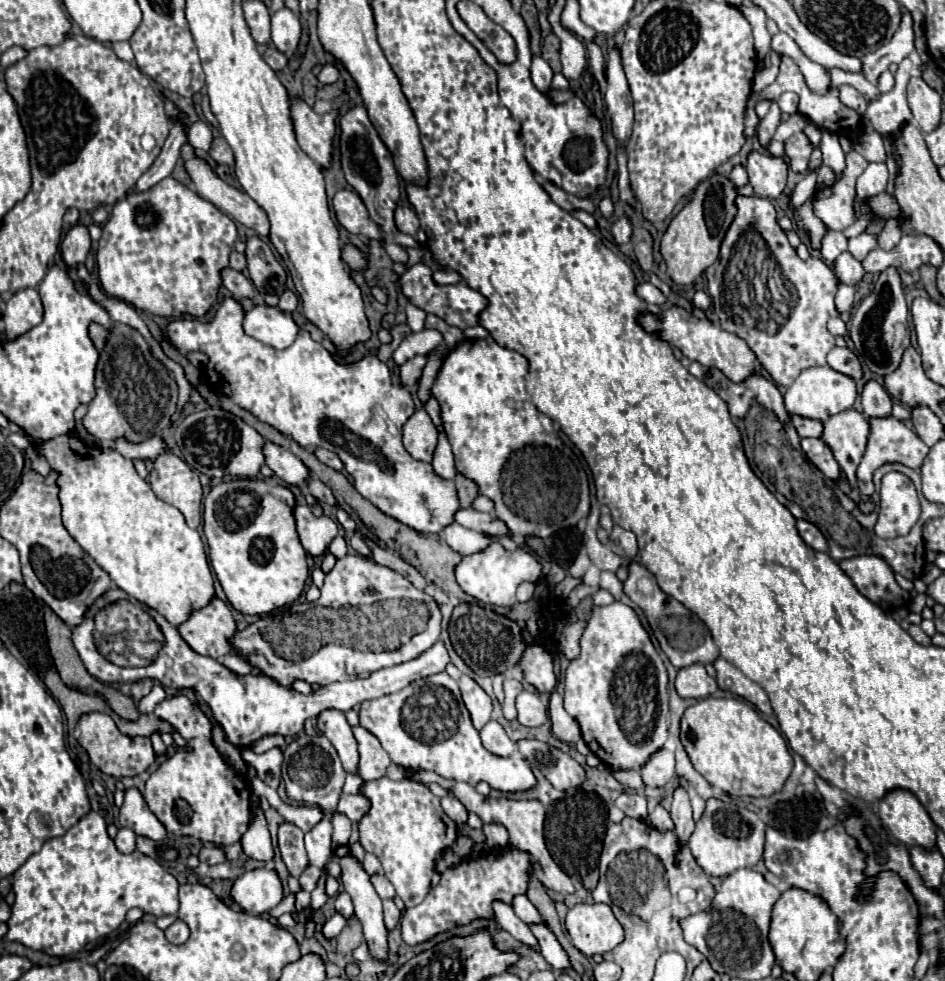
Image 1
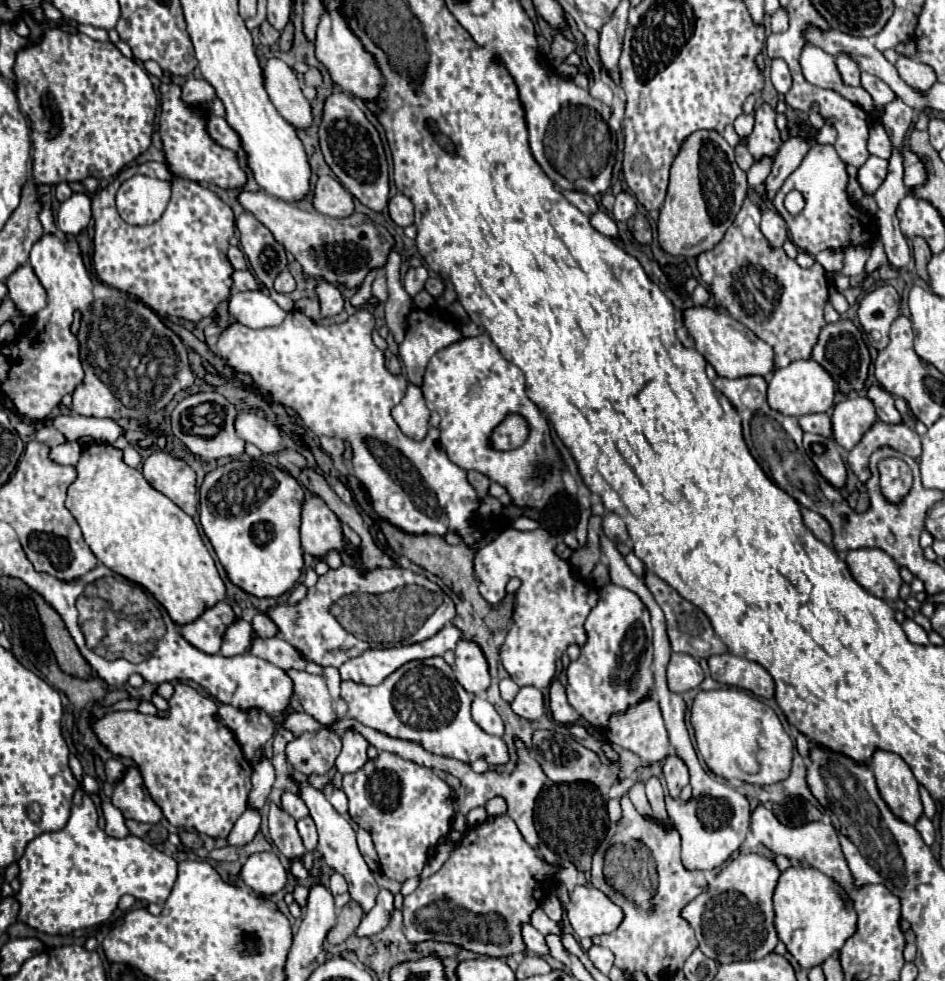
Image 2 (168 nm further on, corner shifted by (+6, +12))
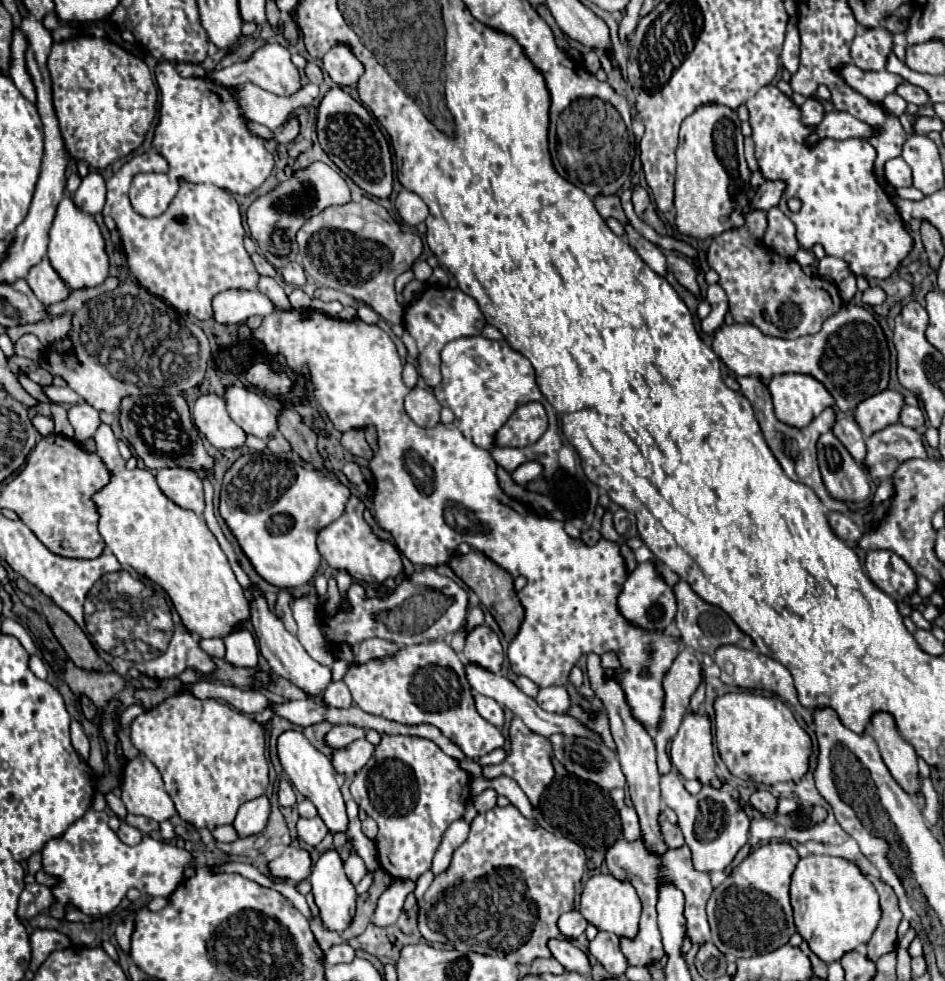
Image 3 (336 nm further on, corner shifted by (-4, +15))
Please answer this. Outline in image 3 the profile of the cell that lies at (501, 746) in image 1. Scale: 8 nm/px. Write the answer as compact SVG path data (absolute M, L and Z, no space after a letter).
M476 693L476 695L474 695L474 703L476 703L478 713L480 713L486 721L490 721L492 725L496 725L498 729L504 725L504 711L502 711L502 707L500 707L494 699Z

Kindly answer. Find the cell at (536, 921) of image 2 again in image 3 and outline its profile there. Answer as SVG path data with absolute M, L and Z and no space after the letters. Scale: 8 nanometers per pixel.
M568 911L558 921L558 927L560 927L562 935L566 935L570 939L578 939L584 933L586 925L588 925L588 921L578 911Z

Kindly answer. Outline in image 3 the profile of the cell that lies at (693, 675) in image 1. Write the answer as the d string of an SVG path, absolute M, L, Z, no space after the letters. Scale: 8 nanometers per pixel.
M684 649L684 651L678 653L678 657L674 659L674 663L670 665L670 669L666 671L666 675L664 675L664 679L662 679L662 689L664 689L664 709L662 709L662 721L660 721L660 725L656 727L656 737L654 737L660 773L668 773L668 771L672 769L670 757L668 757L668 753L666 753L666 743L678 733L680 721L682 721L682 717L684 717L686 711L688 711L690 697L692 697L692 693L696 691L696 687L698 687L700 681L702 681L700 671L702 671L702 663L698 661L698 657L696 657L692 651Z

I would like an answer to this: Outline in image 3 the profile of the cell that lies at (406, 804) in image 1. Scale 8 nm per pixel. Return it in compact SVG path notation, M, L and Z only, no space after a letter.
M382 733L382 741L376 745L372 759L364 765L362 771L356 773L350 785L350 793L358 807L378 823L376 849L380 865L396 879L416 881L424 871L432 867L432 857L448 825L456 819L462 819L466 801L470 797L470 775L460 767L458 759L446 755L430 739Z

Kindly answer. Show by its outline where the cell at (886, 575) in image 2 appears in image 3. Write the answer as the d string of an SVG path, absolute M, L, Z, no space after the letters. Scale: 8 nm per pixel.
M868 551L864 567L876 587L894 601L902 601L916 591L916 575L902 557L892 551Z

